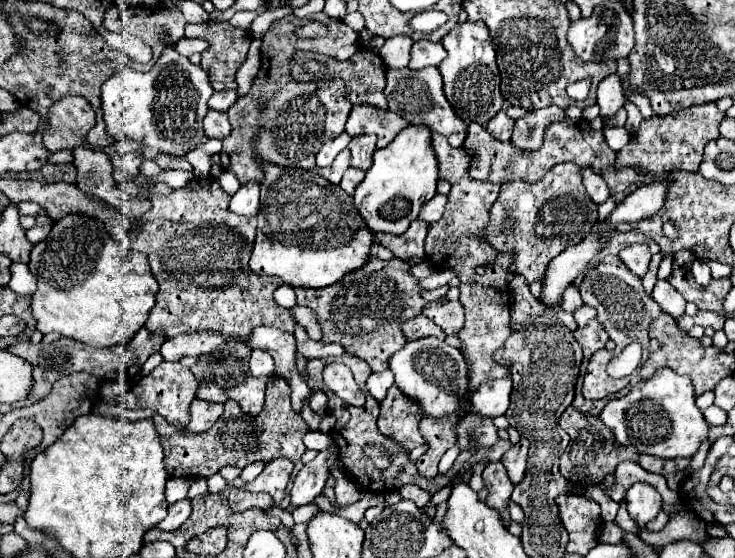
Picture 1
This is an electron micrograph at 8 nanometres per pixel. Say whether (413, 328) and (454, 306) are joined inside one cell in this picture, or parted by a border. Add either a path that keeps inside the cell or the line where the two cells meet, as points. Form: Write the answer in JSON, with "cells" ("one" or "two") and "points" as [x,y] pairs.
{"cells":"two","points":[[423,314],[426,317],[429,317],[436,325],[438,325],[438,327],[440,327],[440,329],[444,331],[445,335]]}

